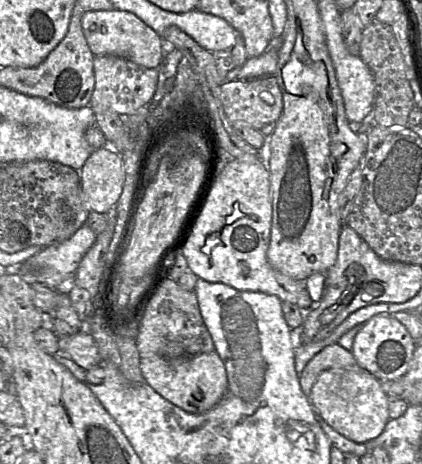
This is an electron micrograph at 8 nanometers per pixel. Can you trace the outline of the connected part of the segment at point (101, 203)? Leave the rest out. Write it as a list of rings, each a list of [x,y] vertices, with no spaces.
[[[106,142],[91,154],[79,174],[87,211],[107,214],[117,203],[125,182],[121,154]]]

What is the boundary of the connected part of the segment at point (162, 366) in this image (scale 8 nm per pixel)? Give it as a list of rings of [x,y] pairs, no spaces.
[[[216,351],[178,359],[143,356],[140,359],[140,369],[146,383],[158,394],[193,414],[211,410],[222,399],[228,388],[226,369]]]

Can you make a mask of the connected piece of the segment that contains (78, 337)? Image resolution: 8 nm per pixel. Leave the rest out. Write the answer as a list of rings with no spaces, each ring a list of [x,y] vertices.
[[[86,328],[71,336],[58,337],[58,345],[59,350],[68,354],[85,371],[101,361],[96,341]]]

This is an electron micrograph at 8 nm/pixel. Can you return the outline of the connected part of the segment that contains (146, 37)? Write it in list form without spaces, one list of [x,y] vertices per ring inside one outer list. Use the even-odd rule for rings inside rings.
[[[117,9],[88,11],[82,16],[81,26],[94,56],[115,55],[146,68],[160,68],[164,61],[164,52],[166,52],[164,40],[131,12]]]

